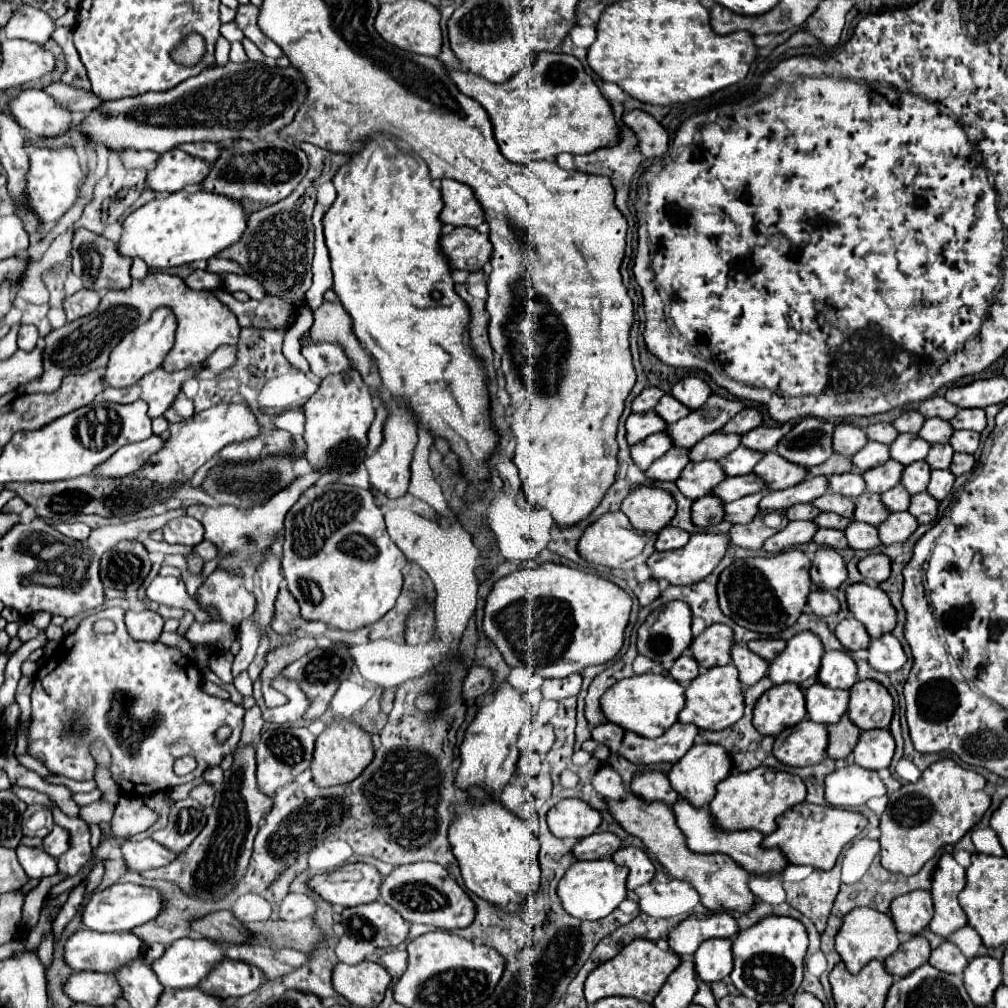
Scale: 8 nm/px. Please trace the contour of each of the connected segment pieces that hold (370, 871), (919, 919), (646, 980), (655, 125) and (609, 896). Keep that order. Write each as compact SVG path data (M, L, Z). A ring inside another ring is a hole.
M346 863L332 873L314 875L308 887L330 905L356 907L378 899L382 875L368 863Z
M912 891L912 893L900 895L898 899L892 901L890 913L900 933L918 935L928 927L934 913L930 891Z
M636 939L636 941L628 943L614 959L598 965L592 971L592 975L588 975L586 985L584 985L586 1003L594 1005L596 1001L604 999L604 997L614 997L614 995L636 997L640 1001L652 1003L654 997L658 995L658 991L662 989L666 977L678 967L678 963L680 963L680 957L676 953L672 953L672 951L660 951L648 939Z
M630 111L622 117L624 125L630 127L638 139L638 151L646 159L654 159L668 151L668 133L664 127L646 111Z
M612 859L576 861L560 879L558 897L566 913L570 913L572 917L584 919L584 921L598 921L610 915L620 905L620 901L628 897L626 877L628 877L628 869L622 865L616 865Z

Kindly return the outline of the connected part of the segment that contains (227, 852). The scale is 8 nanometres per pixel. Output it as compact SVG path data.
M240 747L234 753L234 763L224 771L224 781L216 787L216 799L210 807L208 823L194 839L194 843L178 859L162 869L142 873L152 879L166 879L176 883L186 895L196 899L224 899L234 891L236 883L244 877L252 855L252 843L258 833L258 821L272 809L272 799L258 789L256 783L256 747Z

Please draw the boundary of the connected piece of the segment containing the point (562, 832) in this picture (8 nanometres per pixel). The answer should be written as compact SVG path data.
M564 799L548 811L548 827L556 837L588 837L602 823L602 815L582 799Z

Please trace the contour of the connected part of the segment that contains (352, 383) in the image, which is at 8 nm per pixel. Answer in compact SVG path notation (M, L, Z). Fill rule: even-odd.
M356 369L326 377L304 405L306 413L306 459L314 471L350 471L366 461L368 429L374 421L374 399Z

